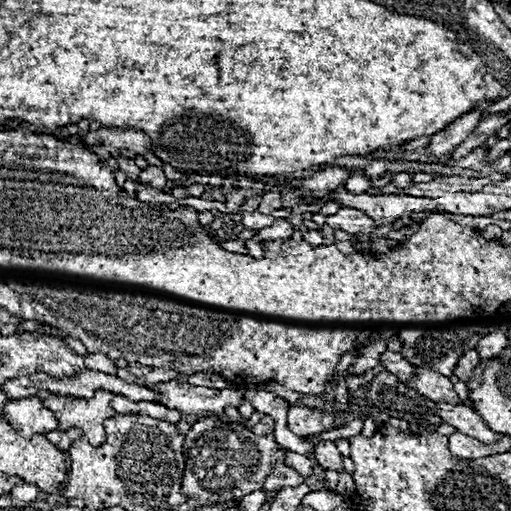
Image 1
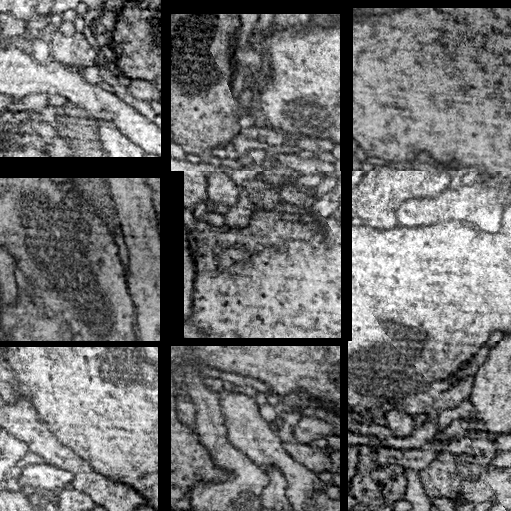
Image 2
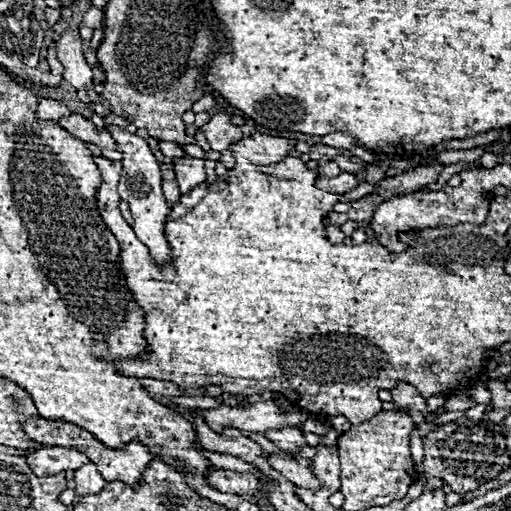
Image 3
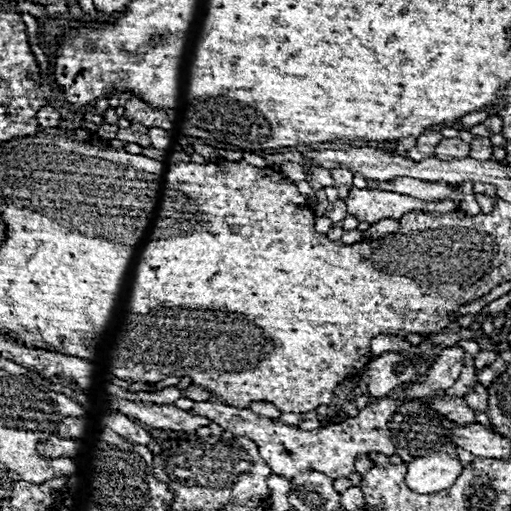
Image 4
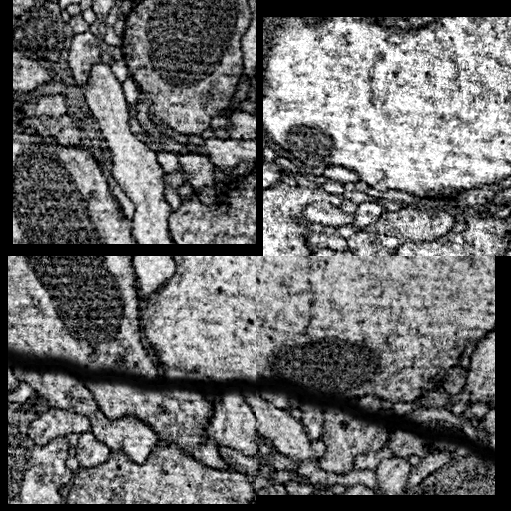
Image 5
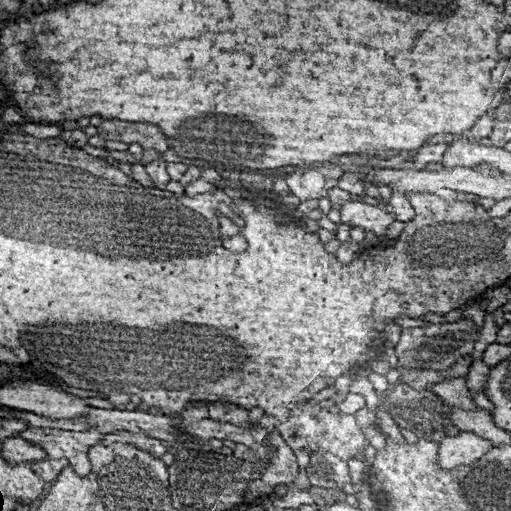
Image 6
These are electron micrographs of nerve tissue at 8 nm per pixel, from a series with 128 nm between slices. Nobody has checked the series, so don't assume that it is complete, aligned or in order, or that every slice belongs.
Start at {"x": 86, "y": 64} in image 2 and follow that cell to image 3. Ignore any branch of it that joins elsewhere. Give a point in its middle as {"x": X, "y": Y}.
{"x": 57, "y": 69}

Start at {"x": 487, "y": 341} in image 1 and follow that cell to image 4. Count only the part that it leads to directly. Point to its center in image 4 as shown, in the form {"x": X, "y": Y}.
{"x": 486, "y": 376}

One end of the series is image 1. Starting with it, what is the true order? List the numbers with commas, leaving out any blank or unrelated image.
1, 6, 4, 3, 5, 2

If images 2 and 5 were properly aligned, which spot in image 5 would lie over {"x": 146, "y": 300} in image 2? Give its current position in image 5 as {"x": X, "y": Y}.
{"x": 152, "y": 289}

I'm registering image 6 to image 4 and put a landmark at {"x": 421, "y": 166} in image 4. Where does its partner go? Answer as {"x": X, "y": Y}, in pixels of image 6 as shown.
{"x": 422, "y": 182}

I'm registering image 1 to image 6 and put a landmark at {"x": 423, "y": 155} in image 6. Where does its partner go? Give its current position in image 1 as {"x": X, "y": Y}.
{"x": 420, "y": 158}

